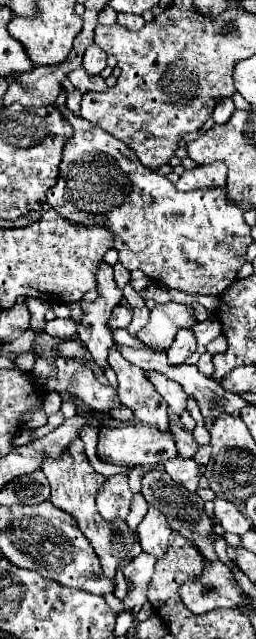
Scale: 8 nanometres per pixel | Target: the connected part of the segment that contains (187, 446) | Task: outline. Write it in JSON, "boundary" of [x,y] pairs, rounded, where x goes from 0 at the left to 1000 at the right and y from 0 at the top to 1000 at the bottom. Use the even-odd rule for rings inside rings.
{"boundary":[[[676,664],[668,673],[676,673],[684,685],[691,685],[699,714],[715,714],[715,717],[746,717],[746,714],[770,707],[770,692],[762,692],[754,679],[730,676],[730,673],[715,673],[699,664]]]}

